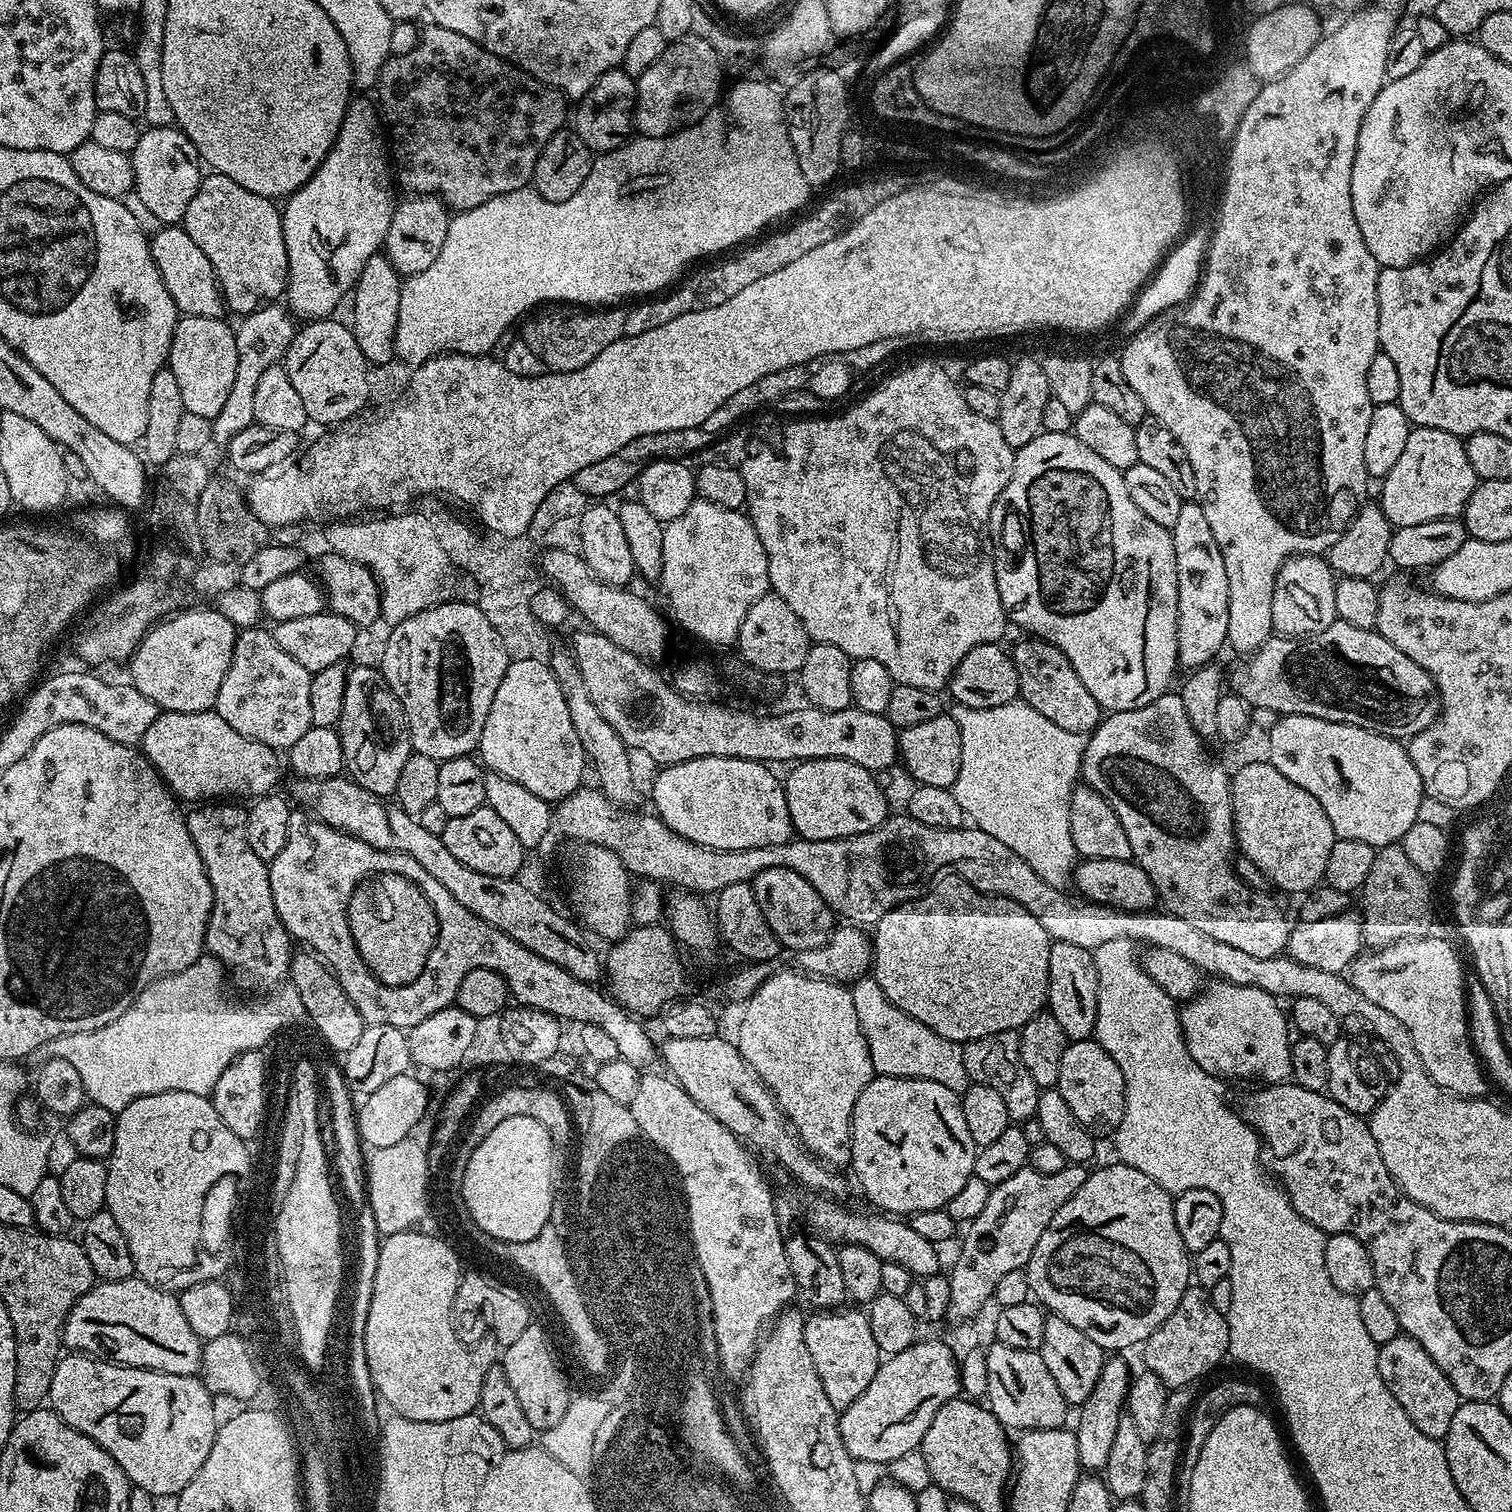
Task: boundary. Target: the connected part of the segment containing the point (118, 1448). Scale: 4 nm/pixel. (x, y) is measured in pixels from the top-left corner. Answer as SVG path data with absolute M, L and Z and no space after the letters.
M64 1354L56 1364L47 1403L71 1428L86 1434L86 1438L98 1442L102 1450L109 1452L135 1487L157 1498L175 1498L194 1474L202 1470L202 1462L206 1462L210 1446L216 1441L218 1419L212 1400L213 1393L203 1379L196 1376L166 1374L152 1368L128 1368L125 1364L109 1364L87 1354Z

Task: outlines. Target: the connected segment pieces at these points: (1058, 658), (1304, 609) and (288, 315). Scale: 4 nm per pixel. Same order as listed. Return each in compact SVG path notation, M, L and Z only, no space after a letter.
M1035 638L1024 639L1028 640L1020 640L1013 648L1010 648L1012 661L1016 663L1018 670L1019 699L1034 710L1038 710L1038 714L1042 714L1042 718L1050 718L1050 722L1054 722L1054 726L1062 726L1062 730L1085 734L1093 732L1101 722L1102 709L1094 698L1094 694L1090 694L1090 690L1086 690L1082 678L1078 678L1078 670L1074 670L1074 666L1070 666L1070 658L1066 658L1066 654L1062 654L1062 650L1058 650L1058 646L1054 646L1050 642Z
M1323 555L1291 556L1278 570L1272 599L1272 627L1279 635L1303 638L1326 630L1338 618L1334 606L1337 577Z
M269 302L263 308L247 313L241 320L244 321L240 325L237 323L234 328L238 346L238 370L234 374L234 386L226 397L222 411L212 421L212 439L217 445L220 443L220 446L227 445L228 440L238 434L238 430L256 423L254 389L257 388L265 370L270 370L270 366L283 361L286 350L298 331L297 325L292 325L292 312L280 302Z

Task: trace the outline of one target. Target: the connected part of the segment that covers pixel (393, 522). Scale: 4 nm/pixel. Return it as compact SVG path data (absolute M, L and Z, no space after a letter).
M404 510L401 516L388 516L392 514L384 514L381 520L360 520L364 518L349 518L347 520L336 521L340 528L337 528L334 522L329 523L327 528L332 531L332 542L328 545L328 548L333 544L336 544L335 555L341 556L342 558L350 558L354 562L358 562L362 566L366 566L374 574L374 578L380 583L380 620L385 625L391 626L394 624L400 624L406 618L410 618L414 614L418 614L422 610L427 608L433 608L435 604L442 604L453 599L454 593L452 592L456 588L456 576L452 573L452 567L454 567L454 561L451 557L446 554L446 551L442 550L441 543L438 542L437 535L434 534L433 529L424 517L422 513L418 513L415 510Z

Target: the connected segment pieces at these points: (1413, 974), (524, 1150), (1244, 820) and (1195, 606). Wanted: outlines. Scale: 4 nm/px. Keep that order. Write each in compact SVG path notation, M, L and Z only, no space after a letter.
M1437 934L1418 936L1415 940L1399 940L1397 944L1391 944L1389 948L1381 948L1373 951L1372 956L1365 955L1357 959L1350 972L1352 985L1358 989L1374 1006L1382 1006L1410 1030L1410 1042L1414 1042L1414 1050L1418 1050L1418 1058L1422 1058L1422 1066L1447 1092L1455 1096L1465 1098L1480 1098L1490 1087L1486 1079L1485 1069L1477 1052L1472 1047L1469 1039L1469 1018L1466 1007L1466 973L1460 965L1460 956L1452 949L1448 940L1443 940Z
M529 1116L506 1118L506 1122L498 1122L498 1126L494 1126L494 1130L490 1130L490 1134L482 1138L482 1142L478 1142L478 1148L470 1155L465 1177L462 1178L461 1194L470 1218L495 1239L508 1243L530 1242L530 1238L546 1228L548 1219L552 1216L552 1152L554 1153L554 1145L542 1122Z
M1261 760L1242 765L1232 776L1232 813L1239 855L1254 862L1272 888L1307 894L1324 880L1330 850L1338 839L1336 831L1314 794Z
M1198 502L1181 503L1178 510L1178 522L1170 529L1176 555L1178 570L1178 664L1181 669L1201 668L1217 659L1220 647L1228 644L1228 627L1230 626L1230 586L1226 582L1226 562L1222 562L1222 550L1214 542L1210 531L1210 521Z

